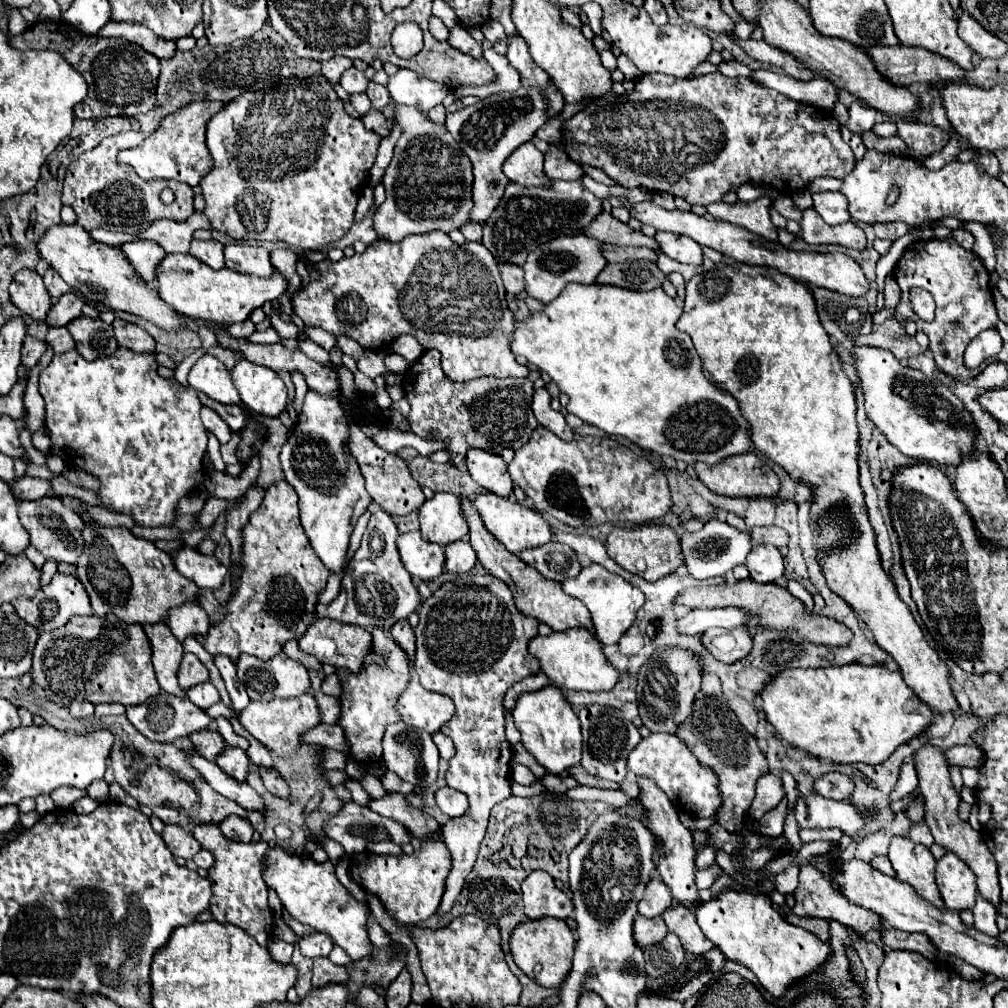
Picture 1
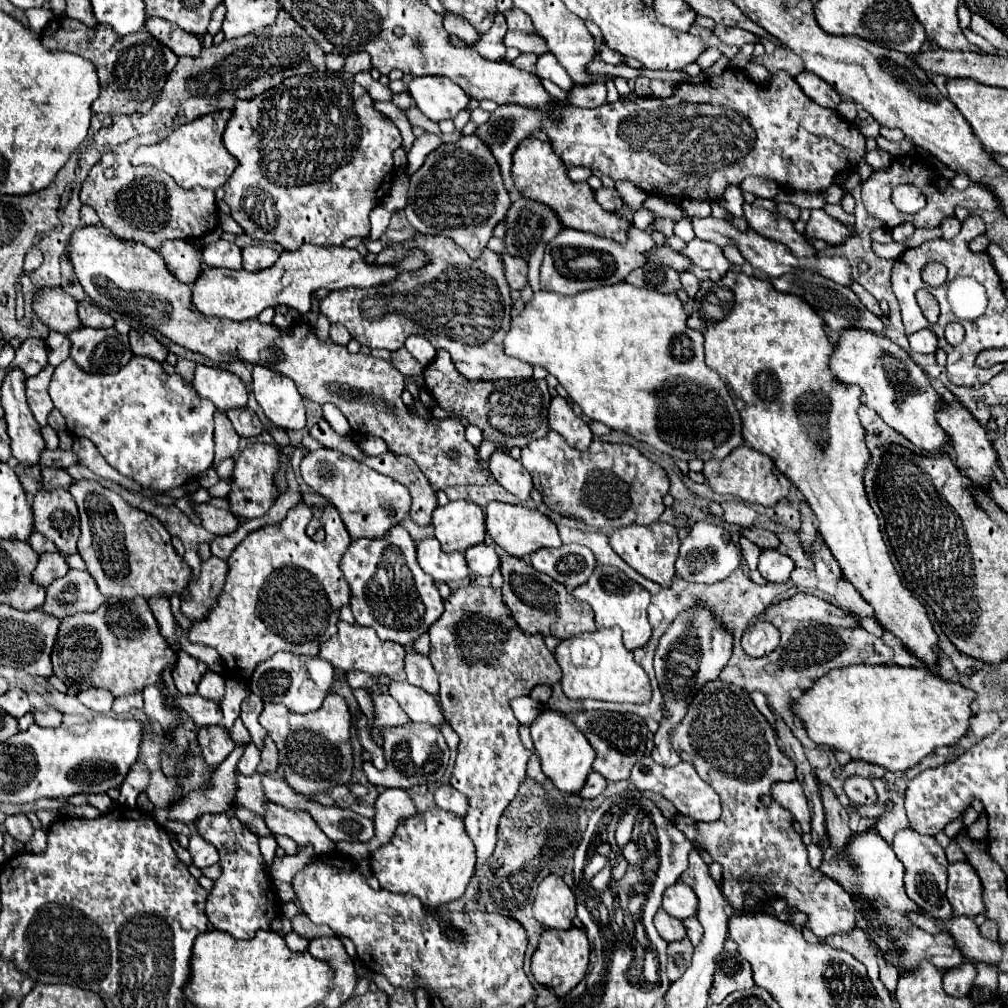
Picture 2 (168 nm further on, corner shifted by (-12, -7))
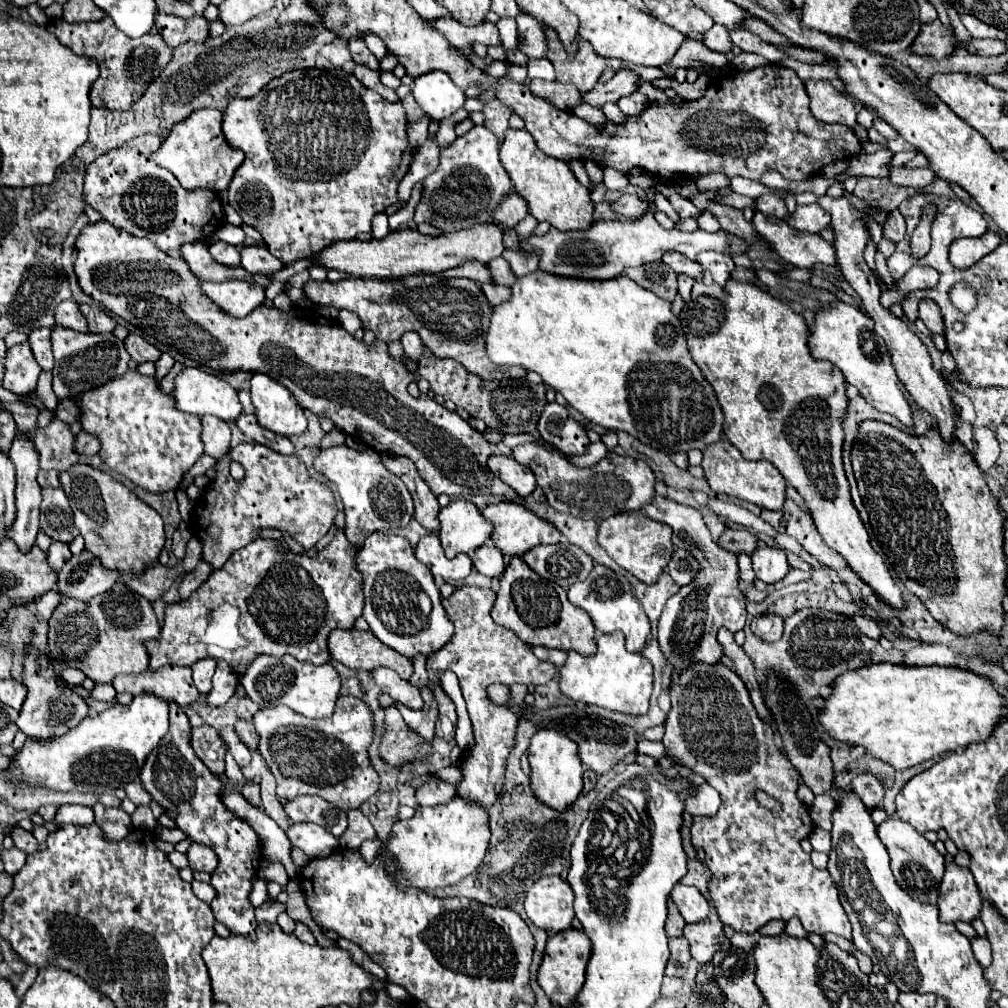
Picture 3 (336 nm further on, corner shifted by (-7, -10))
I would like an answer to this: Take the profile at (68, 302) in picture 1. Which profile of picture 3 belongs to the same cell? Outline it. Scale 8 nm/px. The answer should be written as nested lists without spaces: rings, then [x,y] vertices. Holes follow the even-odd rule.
[[[82,304],[80,312],[88,320],[88,330],[90,332],[112,332],[118,326],[118,322],[112,316],[108,316],[104,310],[100,310],[96,306]]]

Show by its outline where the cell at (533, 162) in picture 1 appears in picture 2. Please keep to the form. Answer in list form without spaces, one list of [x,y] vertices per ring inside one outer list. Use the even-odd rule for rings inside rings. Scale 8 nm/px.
[[[535,137],[521,141],[513,153],[513,173],[511,175],[513,175],[517,191],[531,201],[539,201],[539,203],[551,207],[557,213],[557,217],[561,219],[563,227],[573,227],[573,229],[595,233],[601,237],[625,241],[629,223],[625,219],[619,219],[615,213],[605,211],[595,201],[595,195],[585,181],[575,183],[567,177],[567,167],[561,163],[561,159],[557,159],[553,149],[549,147],[549,141],[539,141]]]

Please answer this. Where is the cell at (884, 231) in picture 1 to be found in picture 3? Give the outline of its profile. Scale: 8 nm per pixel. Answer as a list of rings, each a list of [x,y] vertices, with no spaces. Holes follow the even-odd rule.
[[[898,210],[890,212],[888,220],[884,224],[884,236],[890,238],[892,242],[900,242],[904,238],[904,234],[906,234],[906,220],[904,220],[904,216]]]

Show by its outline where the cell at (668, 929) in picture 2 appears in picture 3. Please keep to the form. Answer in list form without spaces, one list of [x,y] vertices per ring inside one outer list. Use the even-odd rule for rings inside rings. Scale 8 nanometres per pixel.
[[[672,900],[668,902],[668,918],[666,918],[666,934],[672,938],[672,936],[682,936],[682,930],[684,930],[686,922],[684,918],[680,918],[676,906],[672,904]]]

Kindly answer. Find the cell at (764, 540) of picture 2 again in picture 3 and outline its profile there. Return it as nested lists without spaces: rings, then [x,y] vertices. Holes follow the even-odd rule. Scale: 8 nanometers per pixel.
[[[726,530],[720,536],[720,546],[732,554],[740,554],[740,552],[748,552],[752,554],[758,548],[758,538],[748,532],[748,530]]]

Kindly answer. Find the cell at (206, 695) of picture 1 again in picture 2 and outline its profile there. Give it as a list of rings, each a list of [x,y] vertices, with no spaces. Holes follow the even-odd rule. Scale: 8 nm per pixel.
[[[205,671],[205,675],[201,677],[201,683],[199,683],[199,693],[201,697],[205,699],[221,699],[223,697],[223,689],[225,689],[225,681],[219,673],[215,671]]]

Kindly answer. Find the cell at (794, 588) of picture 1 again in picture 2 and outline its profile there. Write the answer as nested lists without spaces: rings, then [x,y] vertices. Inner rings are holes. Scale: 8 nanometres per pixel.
[[[797,593],[795,597],[769,607],[765,611],[765,615],[755,617],[755,621],[771,621],[771,623],[779,623],[787,621],[787,619],[815,619],[819,623],[825,625],[837,625],[837,627],[861,627],[861,621],[857,617],[853,617],[851,613],[819,599],[813,595],[803,595]]]

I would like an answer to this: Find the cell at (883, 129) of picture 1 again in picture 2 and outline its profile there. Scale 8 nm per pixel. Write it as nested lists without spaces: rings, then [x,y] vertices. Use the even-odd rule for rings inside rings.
[[[869,116],[866,120],[863,120],[859,124],[859,129],[866,138],[869,137],[876,138],[880,134],[880,125],[871,116]]]

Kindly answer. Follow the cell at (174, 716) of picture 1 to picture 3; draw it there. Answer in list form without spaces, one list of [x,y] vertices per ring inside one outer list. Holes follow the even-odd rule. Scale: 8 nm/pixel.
[[[218,662],[214,686],[212,686],[212,690],[208,692],[208,696],[204,698],[202,704],[210,706],[210,708],[224,706],[224,702],[228,702],[232,698],[236,684],[238,684],[238,674],[226,662]]]

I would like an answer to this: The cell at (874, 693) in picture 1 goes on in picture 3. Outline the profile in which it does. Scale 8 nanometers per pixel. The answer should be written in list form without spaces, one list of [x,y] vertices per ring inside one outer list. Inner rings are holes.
[[[870,664],[860,670],[848,670],[834,680],[832,694],[824,700],[818,720],[830,738],[850,746],[862,746],[866,754],[890,764],[896,770],[906,770],[934,758],[936,754],[954,752],[972,742],[986,740],[992,728],[1000,722],[1002,708],[1004,700],[992,682],[972,672],[964,672],[954,666]]]

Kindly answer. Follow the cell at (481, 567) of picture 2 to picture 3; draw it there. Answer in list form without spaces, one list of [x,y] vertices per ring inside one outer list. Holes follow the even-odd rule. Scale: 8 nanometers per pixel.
[[[484,544],[484,546],[476,548],[476,550],[470,554],[470,558],[472,558],[474,568],[476,568],[480,574],[488,576],[488,578],[502,576],[504,568],[506,568],[504,556],[502,556],[502,552],[500,552],[496,546]]]

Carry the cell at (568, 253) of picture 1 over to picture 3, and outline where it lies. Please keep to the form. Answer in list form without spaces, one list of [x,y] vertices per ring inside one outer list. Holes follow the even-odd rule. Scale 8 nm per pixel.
[[[650,187],[645,192],[651,209],[648,210],[648,214],[644,214],[632,222],[606,220],[606,222],[594,222],[594,226],[584,230],[584,232],[576,232],[576,230],[560,232],[556,228],[550,228],[550,232],[542,238],[532,236],[530,246],[538,246],[542,250],[542,258],[540,258],[538,268],[546,274],[556,274],[556,276],[564,276],[564,278],[610,280],[610,278],[620,276],[626,268],[642,266],[642,264],[660,260],[666,250],[676,250],[690,260],[694,260],[696,254],[702,250],[716,250],[722,254],[746,252],[746,248],[748,248],[746,242],[724,232],[724,230],[720,230],[716,234],[708,234],[702,230],[680,232],[678,228],[664,230],[654,218],[654,214],[657,212],[654,196],[658,190]]]

